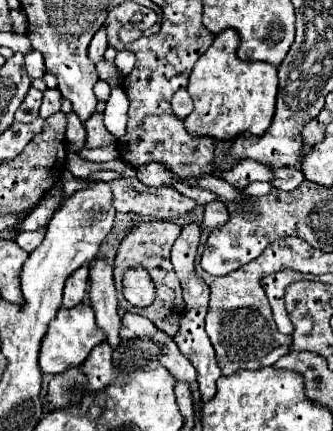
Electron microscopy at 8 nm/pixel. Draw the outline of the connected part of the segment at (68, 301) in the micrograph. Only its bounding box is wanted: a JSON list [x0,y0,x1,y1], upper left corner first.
[62,265,88,307]

